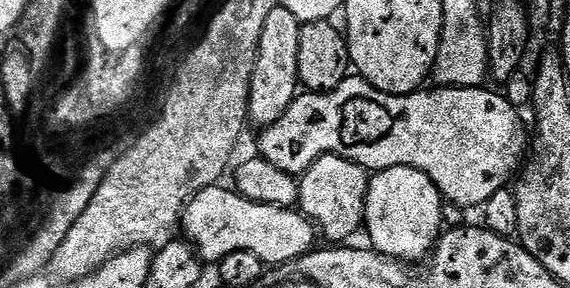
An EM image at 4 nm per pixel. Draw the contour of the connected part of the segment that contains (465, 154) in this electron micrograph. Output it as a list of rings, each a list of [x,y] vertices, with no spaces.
[[[350,75],[341,85],[334,87],[334,91],[329,93],[309,93],[301,92],[290,103],[290,107],[274,122],[273,125],[263,126],[260,137],[259,156],[265,157],[270,163],[274,163],[274,167],[280,168],[282,171],[293,175],[305,173],[312,164],[324,153],[333,153],[347,161],[358,163],[366,170],[379,171],[381,169],[389,169],[390,167],[414,167],[418,171],[425,173],[432,182],[438,187],[441,198],[445,202],[453,201],[456,205],[476,205],[482,207],[490,199],[490,195],[494,195],[494,191],[505,188],[519,174],[525,160],[526,154],[530,149],[530,133],[526,128],[523,119],[520,118],[520,110],[509,103],[503,92],[491,93],[488,87],[477,87],[474,89],[453,89],[451,87],[432,87],[429,93],[425,91],[417,91],[415,93],[407,93],[406,95],[390,95],[378,91],[369,81],[365,81],[359,75]]]

